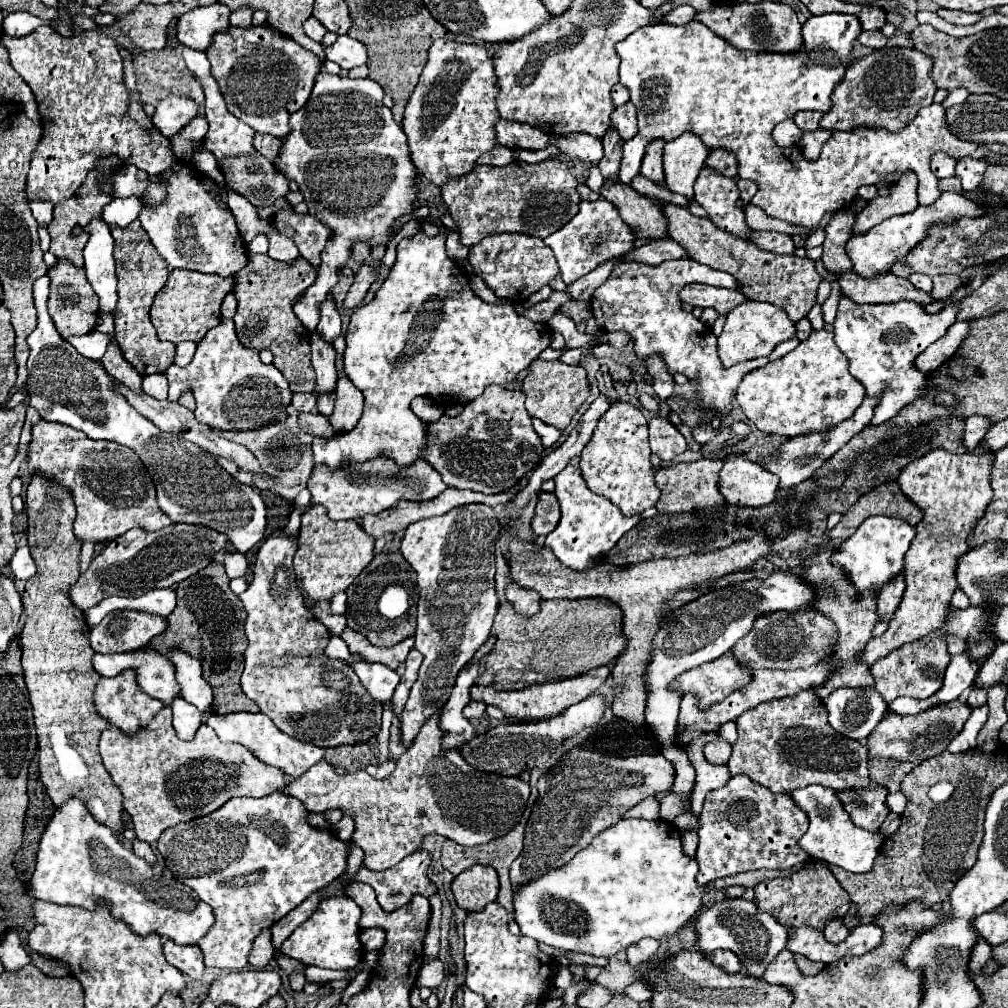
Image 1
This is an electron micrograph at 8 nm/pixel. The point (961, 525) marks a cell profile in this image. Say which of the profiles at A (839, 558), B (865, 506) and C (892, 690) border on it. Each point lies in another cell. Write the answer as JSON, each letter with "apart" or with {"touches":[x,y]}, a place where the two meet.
{"A":{"touches":[907,550]},"B":{"touches":[911,502]},"C":{"touches":[899,647]}}

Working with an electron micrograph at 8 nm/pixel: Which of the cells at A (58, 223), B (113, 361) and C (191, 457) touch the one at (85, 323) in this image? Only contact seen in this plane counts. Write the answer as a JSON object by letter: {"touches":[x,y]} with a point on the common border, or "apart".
{"A":{"touches":[71,261]},"B":"apart","C":{"touches":[48,309]}}

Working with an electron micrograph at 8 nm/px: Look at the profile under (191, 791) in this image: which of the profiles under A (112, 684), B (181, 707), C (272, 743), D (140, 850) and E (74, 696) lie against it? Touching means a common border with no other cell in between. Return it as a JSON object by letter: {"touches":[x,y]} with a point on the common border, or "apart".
{"A":{"touches":[138,729]},"B":{"touches":[175,730]},"C":{"touches":[246,748]},"D":{"touches":[142,840]},"E":{"touches":[107,770]}}

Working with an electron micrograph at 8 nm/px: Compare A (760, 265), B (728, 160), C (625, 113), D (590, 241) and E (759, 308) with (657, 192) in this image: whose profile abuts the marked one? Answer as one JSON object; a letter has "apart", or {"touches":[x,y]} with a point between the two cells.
{"A":{"touches":[675,204]},"B":"apart","C":"apart","D":"apart","E":"apart"}

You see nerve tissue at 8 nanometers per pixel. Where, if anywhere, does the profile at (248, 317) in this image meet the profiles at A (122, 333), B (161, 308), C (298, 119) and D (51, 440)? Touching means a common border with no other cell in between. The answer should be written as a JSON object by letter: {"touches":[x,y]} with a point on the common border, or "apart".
{"A":"apart","B":{"touches":[234,283]},"C":{"touches":[296,315]},"D":"apart"}

